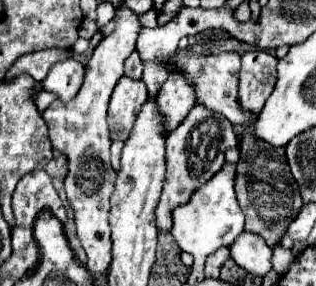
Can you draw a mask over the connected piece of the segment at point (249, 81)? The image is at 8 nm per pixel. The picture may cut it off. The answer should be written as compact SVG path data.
M249 51L241 57L239 103L243 109L259 113L271 95L277 79L277 57L269 51Z

